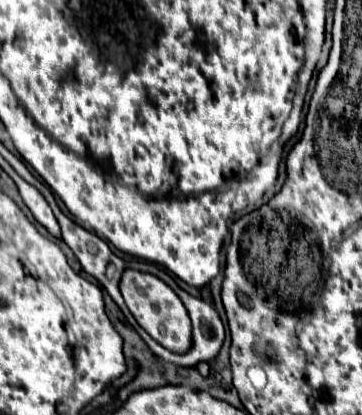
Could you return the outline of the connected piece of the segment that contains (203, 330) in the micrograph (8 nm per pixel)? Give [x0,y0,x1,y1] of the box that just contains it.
[139,262,225,368]

